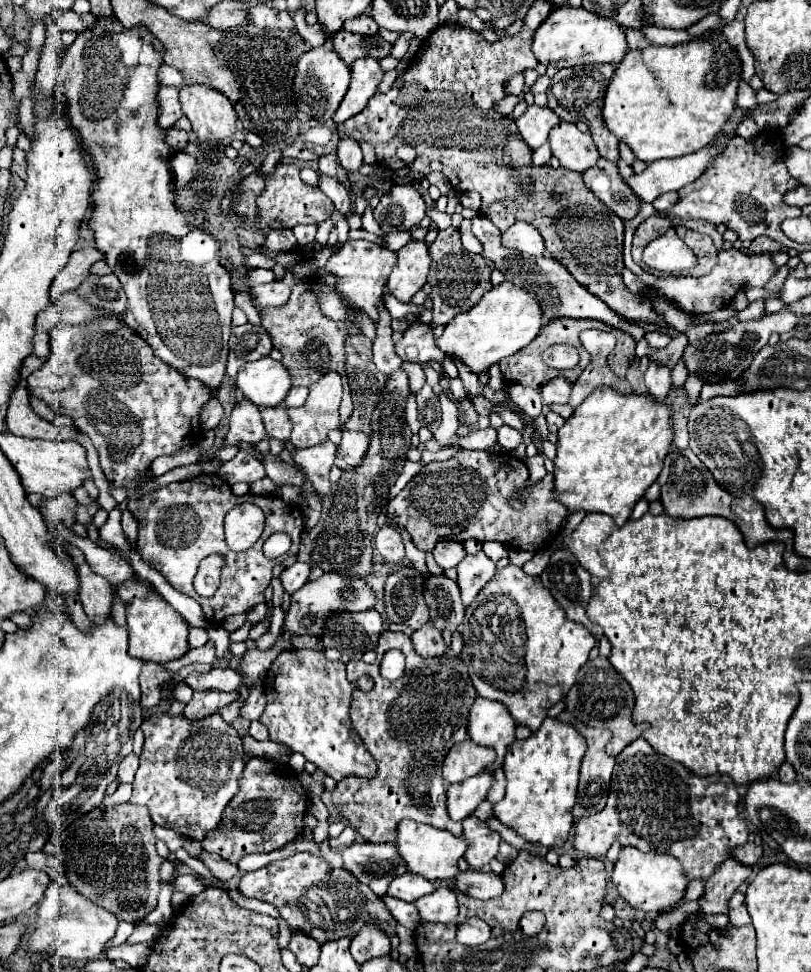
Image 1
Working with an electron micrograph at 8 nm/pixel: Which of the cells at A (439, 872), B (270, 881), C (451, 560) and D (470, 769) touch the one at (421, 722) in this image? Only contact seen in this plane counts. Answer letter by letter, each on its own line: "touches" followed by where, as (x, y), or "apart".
A: touches (426, 824)
B: apart
C: apart
D: touches (446, 755)

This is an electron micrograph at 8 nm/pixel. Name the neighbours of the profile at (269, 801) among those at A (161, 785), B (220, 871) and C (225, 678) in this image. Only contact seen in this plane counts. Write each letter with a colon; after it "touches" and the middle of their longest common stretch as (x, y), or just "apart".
A: touches (228, 804)
B: touches (220, 856)
C: apart

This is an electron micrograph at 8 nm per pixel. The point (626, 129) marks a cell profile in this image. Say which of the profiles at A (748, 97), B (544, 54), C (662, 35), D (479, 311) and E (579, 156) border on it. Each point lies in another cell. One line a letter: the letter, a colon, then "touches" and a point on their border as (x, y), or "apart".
A: touches (737, 93)
B: touches (622, 58)
C: touches (670, 44)
D: apart
E: apart

